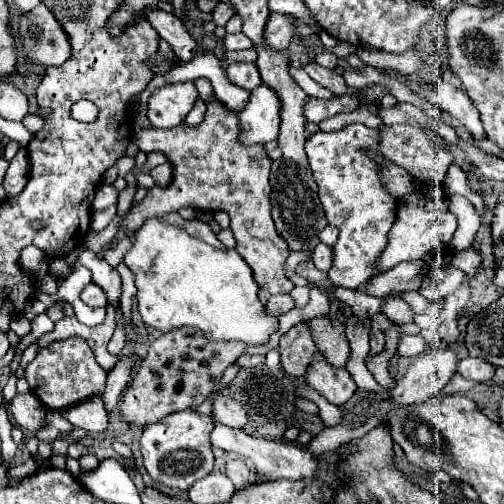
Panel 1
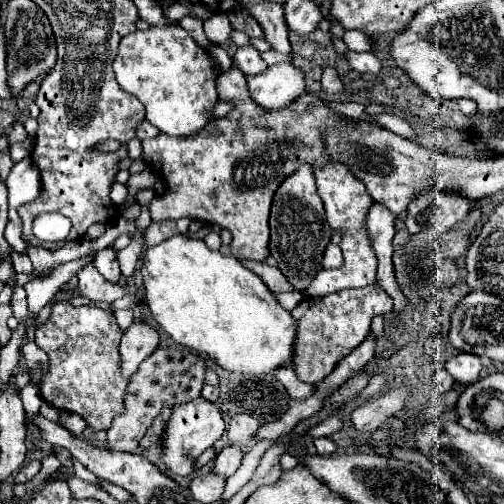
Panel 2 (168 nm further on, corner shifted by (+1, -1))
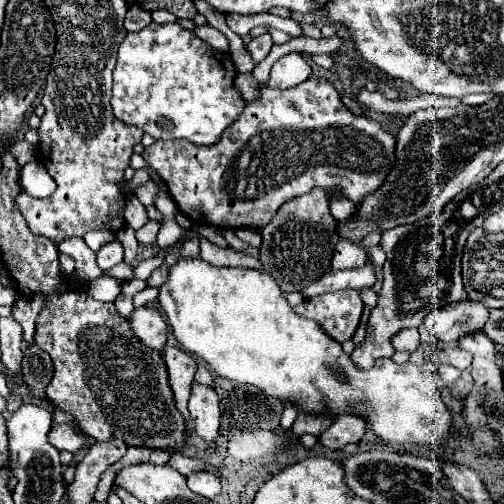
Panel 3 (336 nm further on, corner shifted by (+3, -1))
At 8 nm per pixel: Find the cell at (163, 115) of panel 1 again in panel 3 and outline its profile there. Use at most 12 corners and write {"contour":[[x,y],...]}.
{"contour":[[178,23],[118,47],[110,105],[212,145],[246,105],[228,53]]}

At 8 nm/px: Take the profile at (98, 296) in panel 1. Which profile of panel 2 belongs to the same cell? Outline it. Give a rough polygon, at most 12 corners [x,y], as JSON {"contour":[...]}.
{"contour":[[92,263],[78,271],[82,297],[116,301],[138,293],[130,283],[106,281]]}

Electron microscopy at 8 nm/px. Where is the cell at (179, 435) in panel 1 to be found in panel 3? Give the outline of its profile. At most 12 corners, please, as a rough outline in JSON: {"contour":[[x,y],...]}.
{"contour":[[192,385],[188,411],[196,435],[214,441],[220,399],[212,387]]}

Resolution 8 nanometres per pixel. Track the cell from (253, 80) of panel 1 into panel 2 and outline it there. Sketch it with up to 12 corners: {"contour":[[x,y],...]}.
{"contour":[[252,45],[238,47],[236,67],[244,75],[262,73],[268,65]]}

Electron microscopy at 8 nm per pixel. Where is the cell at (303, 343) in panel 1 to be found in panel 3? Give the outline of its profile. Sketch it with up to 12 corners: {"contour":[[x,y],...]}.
{"contour":[[344,289],[304,299],[294,311],[338,343],[352,339],[364,301]]}

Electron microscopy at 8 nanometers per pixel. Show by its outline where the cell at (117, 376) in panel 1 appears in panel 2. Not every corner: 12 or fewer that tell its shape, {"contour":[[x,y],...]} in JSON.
{"contour":[[142,319],[124,331],[122,373],[132,377],[158,347],[158,331]]}

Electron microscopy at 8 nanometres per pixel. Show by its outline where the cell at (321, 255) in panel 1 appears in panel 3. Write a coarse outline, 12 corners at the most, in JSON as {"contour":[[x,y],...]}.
{"contour":[[340,239],[332,255],[332,269],[364,265],[368,255],[348,239]]}

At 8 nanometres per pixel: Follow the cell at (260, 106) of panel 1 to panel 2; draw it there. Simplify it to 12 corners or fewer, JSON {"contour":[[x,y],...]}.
{"contour":[[278,63],[248,77],[250,97],[284,109],[306,89],[304,71]]}

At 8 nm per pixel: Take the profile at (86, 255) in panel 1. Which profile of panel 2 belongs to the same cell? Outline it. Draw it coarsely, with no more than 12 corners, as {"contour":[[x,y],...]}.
{"contour":[[112,247],[94,255],[94,265],[110,283],[120,281]]}

